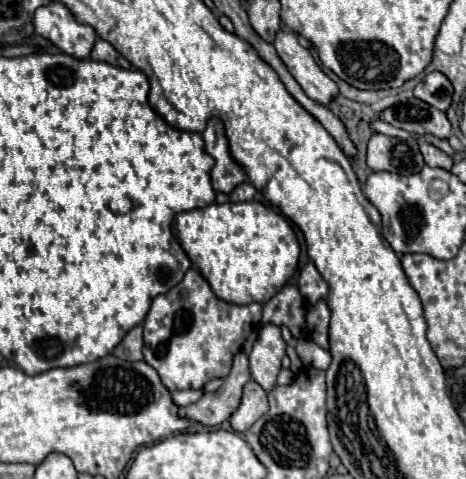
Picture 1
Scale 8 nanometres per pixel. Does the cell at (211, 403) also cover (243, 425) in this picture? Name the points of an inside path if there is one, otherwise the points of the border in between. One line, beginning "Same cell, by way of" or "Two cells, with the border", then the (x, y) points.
Two cells, with the border (229, 420), (230, 416), (236, 411), (236, 408), (238, 408), (238, 406), (240, 405), (240, 400), (243, 394), (244, 386), (251, 379)

